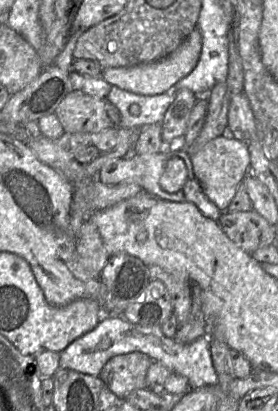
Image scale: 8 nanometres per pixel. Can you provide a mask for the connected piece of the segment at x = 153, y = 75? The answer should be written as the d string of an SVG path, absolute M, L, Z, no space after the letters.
M196 27L182 44L166 57L129 67L104 68L102 77L111 86L122 90L140 94L157 95L170 90L178 81L186 77L196 67L202 49L202 35Z

